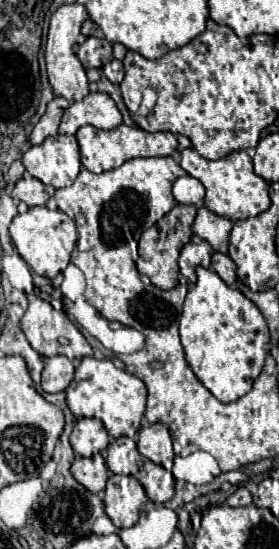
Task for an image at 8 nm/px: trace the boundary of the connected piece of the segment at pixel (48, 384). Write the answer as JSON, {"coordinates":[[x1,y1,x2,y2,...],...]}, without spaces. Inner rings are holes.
{"coordinates":[[55,355,45,361,41,387,45,393,59,393,69,387,73,381,73,363,65,355]]}

